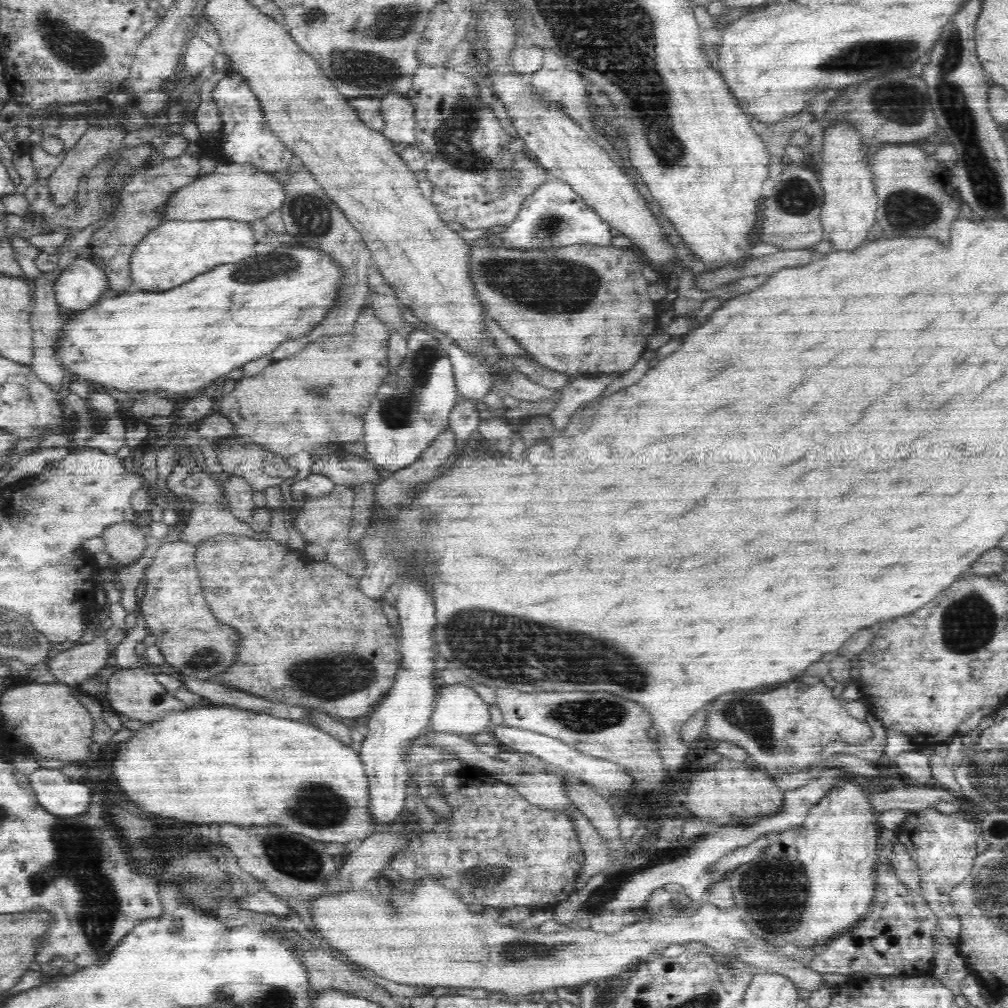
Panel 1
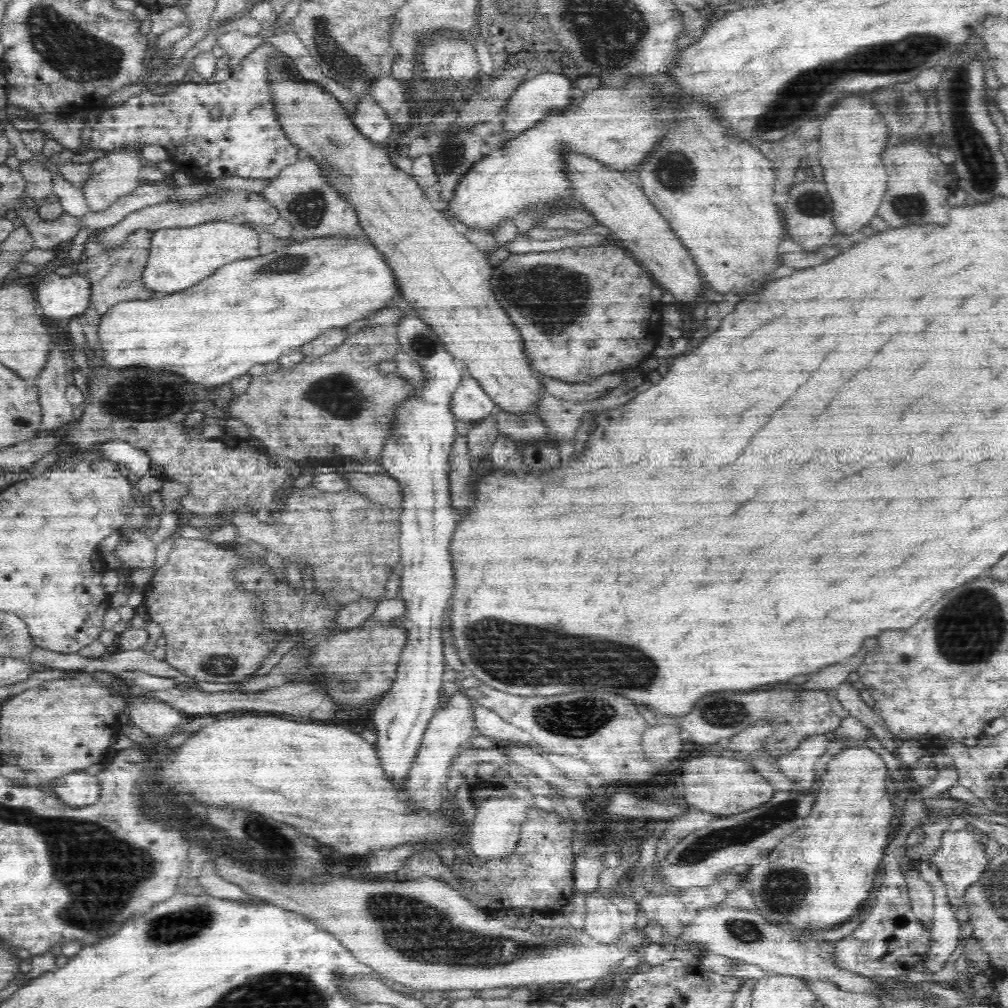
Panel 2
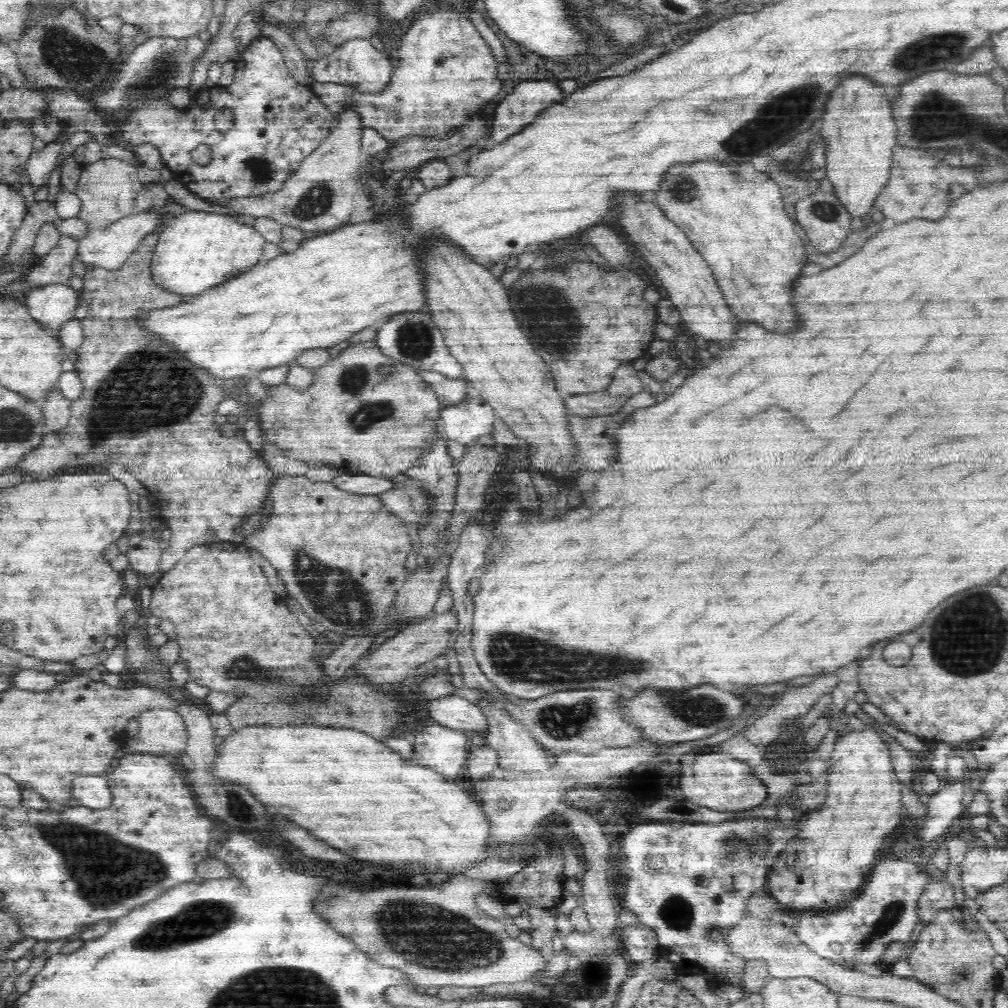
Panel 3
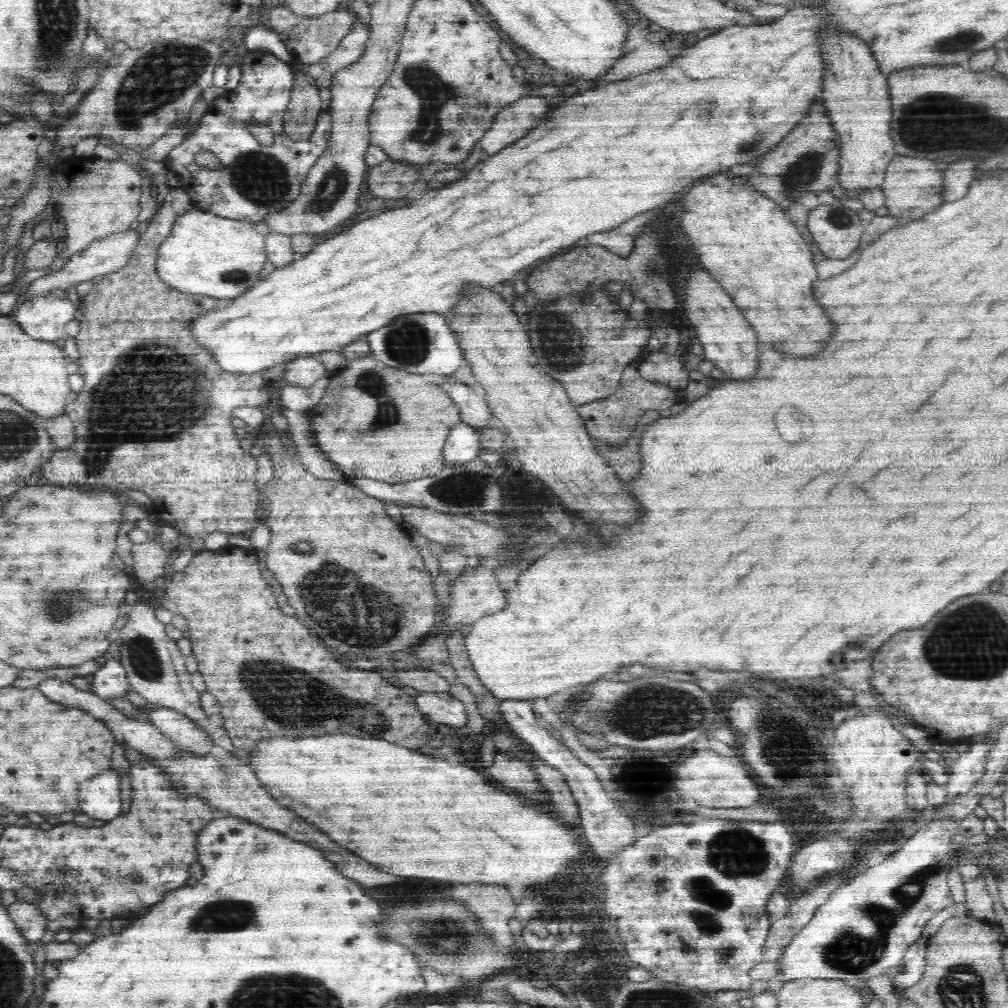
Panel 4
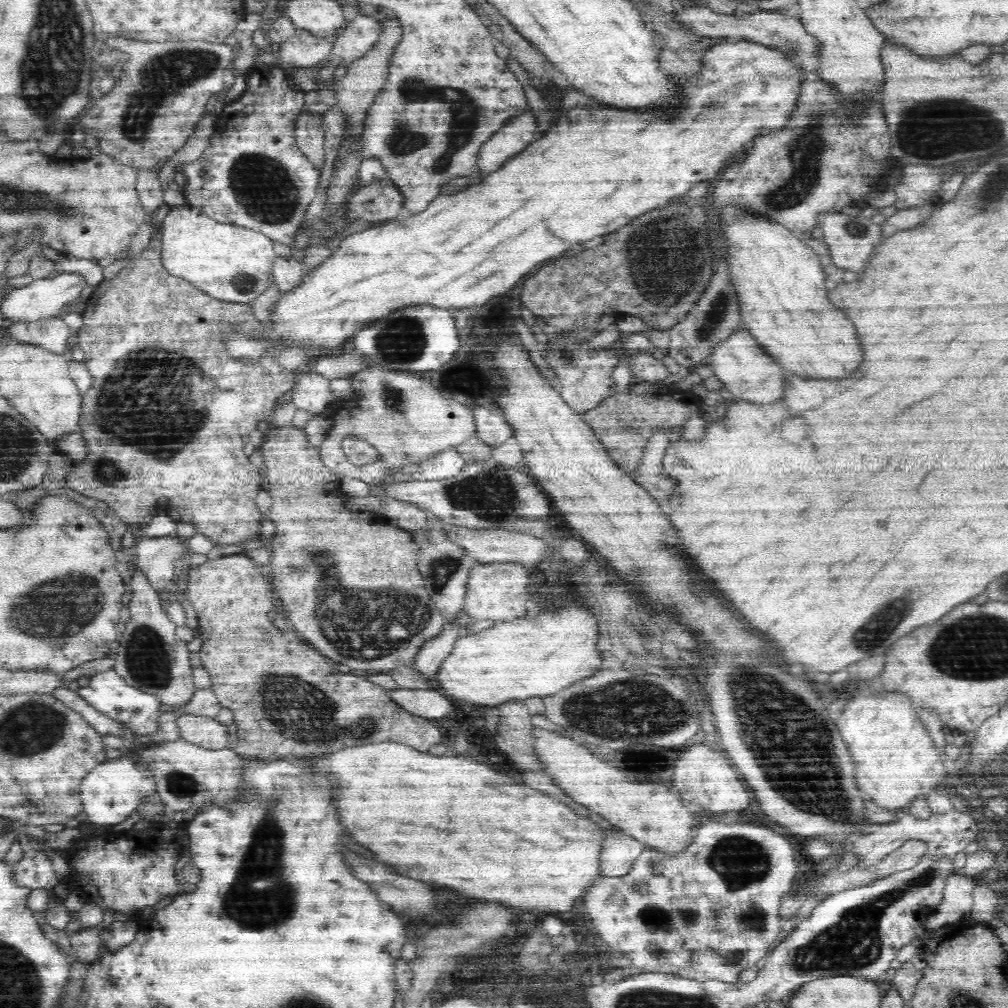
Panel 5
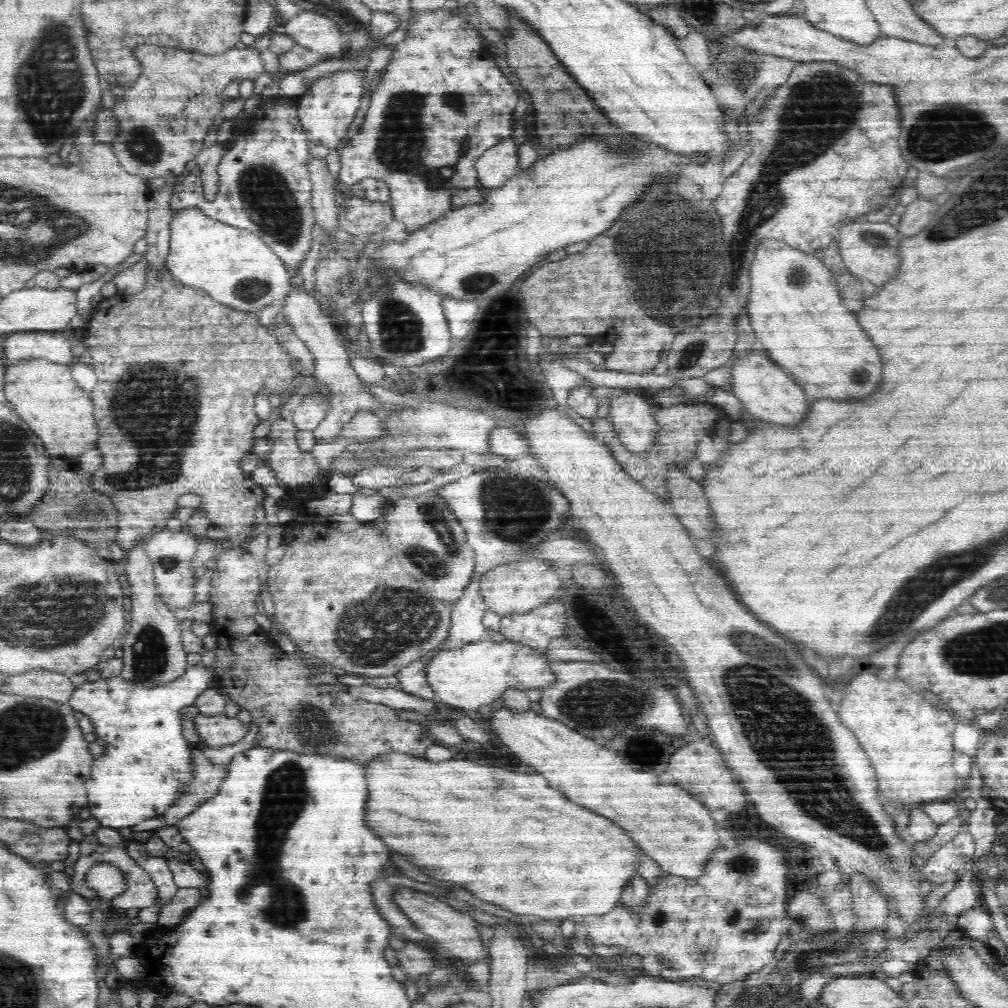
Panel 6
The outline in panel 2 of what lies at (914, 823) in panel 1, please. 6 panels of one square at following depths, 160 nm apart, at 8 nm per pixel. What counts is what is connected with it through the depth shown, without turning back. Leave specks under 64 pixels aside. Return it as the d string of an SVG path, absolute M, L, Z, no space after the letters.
M968 826L963 830L945 831L940 836L940 846L938 846L937 850L934 850L930 860L926 861L928 865L936 867L938 881L940 881L940 885L944 885L946 899L948 899L948 903L952 907L952 913L954 913L954 917L956 917L956 921L960 925L968 922L970 917L968 911L965 910L965 904L961 898L962 894L973 881L980 878L980 874L984 870L984 864L988 862L988 857L984 852L984 845L979 840L979 833Z

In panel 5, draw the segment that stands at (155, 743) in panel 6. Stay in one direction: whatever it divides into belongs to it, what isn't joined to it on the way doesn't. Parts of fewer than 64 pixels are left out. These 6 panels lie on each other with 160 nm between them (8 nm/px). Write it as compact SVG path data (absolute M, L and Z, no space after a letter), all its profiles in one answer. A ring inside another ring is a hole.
M114 668L105 669L89 677L88 686L81 688L79 693L84 699L88 700L90 705L100 709L102 713L110 714L110 717L136 727L144 735L152 735L157 730L156 720L161 713L159 711L161 703L157 702L154 696L133 688ZM123 756L121 759L108 760L90 771L79 786L79 796L86 820L97 825L111 827L124 821L136 808L141 797L152 795L156 790L153 777L135 764L135 760Z

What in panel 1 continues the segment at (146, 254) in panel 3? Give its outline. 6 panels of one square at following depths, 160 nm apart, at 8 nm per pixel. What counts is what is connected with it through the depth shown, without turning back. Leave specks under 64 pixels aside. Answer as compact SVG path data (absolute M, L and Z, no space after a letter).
M184 154L175 159L164 159L158 165L148 164L136 168L127 176L119 192L119 207L114 218L92 236L88 245L93 249L93 257L103 265L110 280L110 287L115 292L123 292L132 284L128 272L129 256L132 255L137 242L170 219L170 199L174 198L181 188L200 178L201 174L202 168L198 159Z

